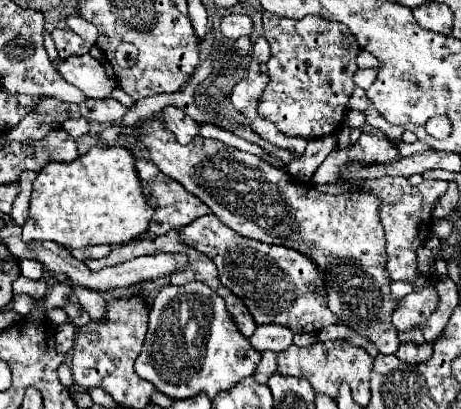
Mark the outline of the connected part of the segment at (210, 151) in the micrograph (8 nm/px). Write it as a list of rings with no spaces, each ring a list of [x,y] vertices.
[[[151,119],[141,127],[137,135],[151,153],[155,165],[175,181],[179,181],[189,193],[199,197],[213,215],[217,215],[227,227],[237,231],[243,237],[257,239],[271,245],[285,245],[309,255],[317,265],[327,271],[327,293],[329,293],[329,309],[339,317],[341,323],[357,329],[367,335],[369,341],[377,345],[383,355],[393,355],[397,351],[397,331],[391,323],[391,313],[395,309],[395,301],[391,299],[391,279],[387,277],[385,263],[385,233],[377,215],[379,199],[375,195],[323,195],[317,193],[313,185],[305,185],[295,181],[289,173],[283,173],[277,167],[271,167],[261,157],[239,151],[235,147],[225,145],[217,139],[205,139],[197,135],[189,145],[179,145],[175,135],[159,121]]]

